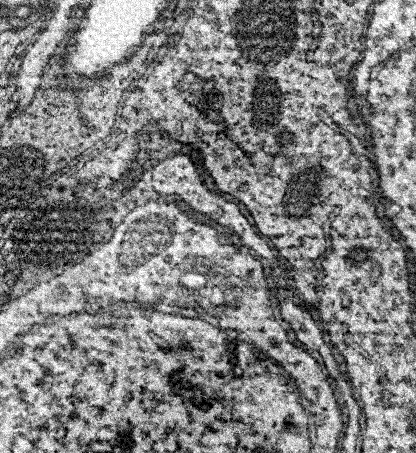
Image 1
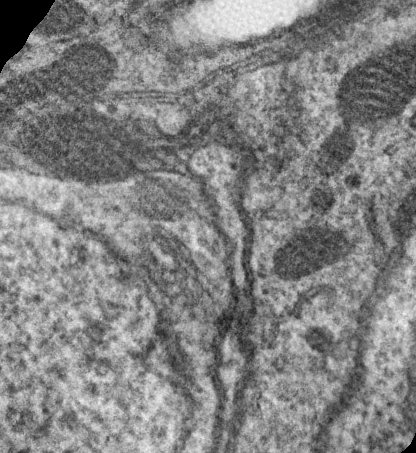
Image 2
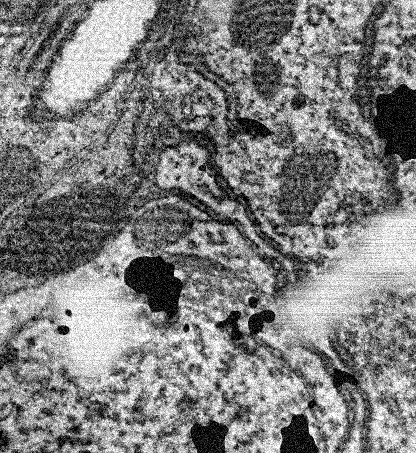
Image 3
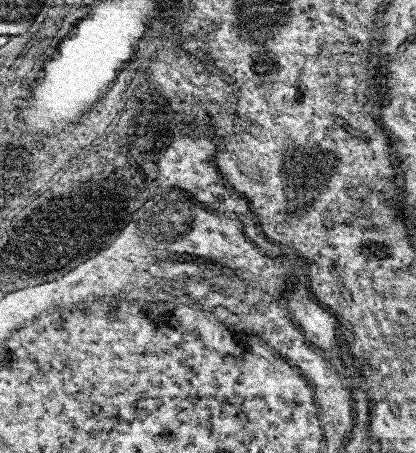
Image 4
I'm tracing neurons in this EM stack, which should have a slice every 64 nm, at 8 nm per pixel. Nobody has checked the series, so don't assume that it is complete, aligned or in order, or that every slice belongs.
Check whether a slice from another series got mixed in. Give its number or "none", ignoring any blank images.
none

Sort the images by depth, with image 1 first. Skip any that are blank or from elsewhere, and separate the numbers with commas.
1, 2, 3, 4

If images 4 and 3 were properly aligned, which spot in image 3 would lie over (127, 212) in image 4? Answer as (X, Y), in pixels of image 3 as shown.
(127, 212)

